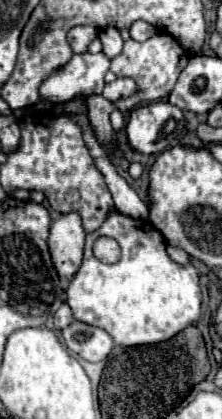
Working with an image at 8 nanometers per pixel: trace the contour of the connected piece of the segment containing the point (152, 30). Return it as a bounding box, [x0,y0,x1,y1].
[129,21,159,41]

